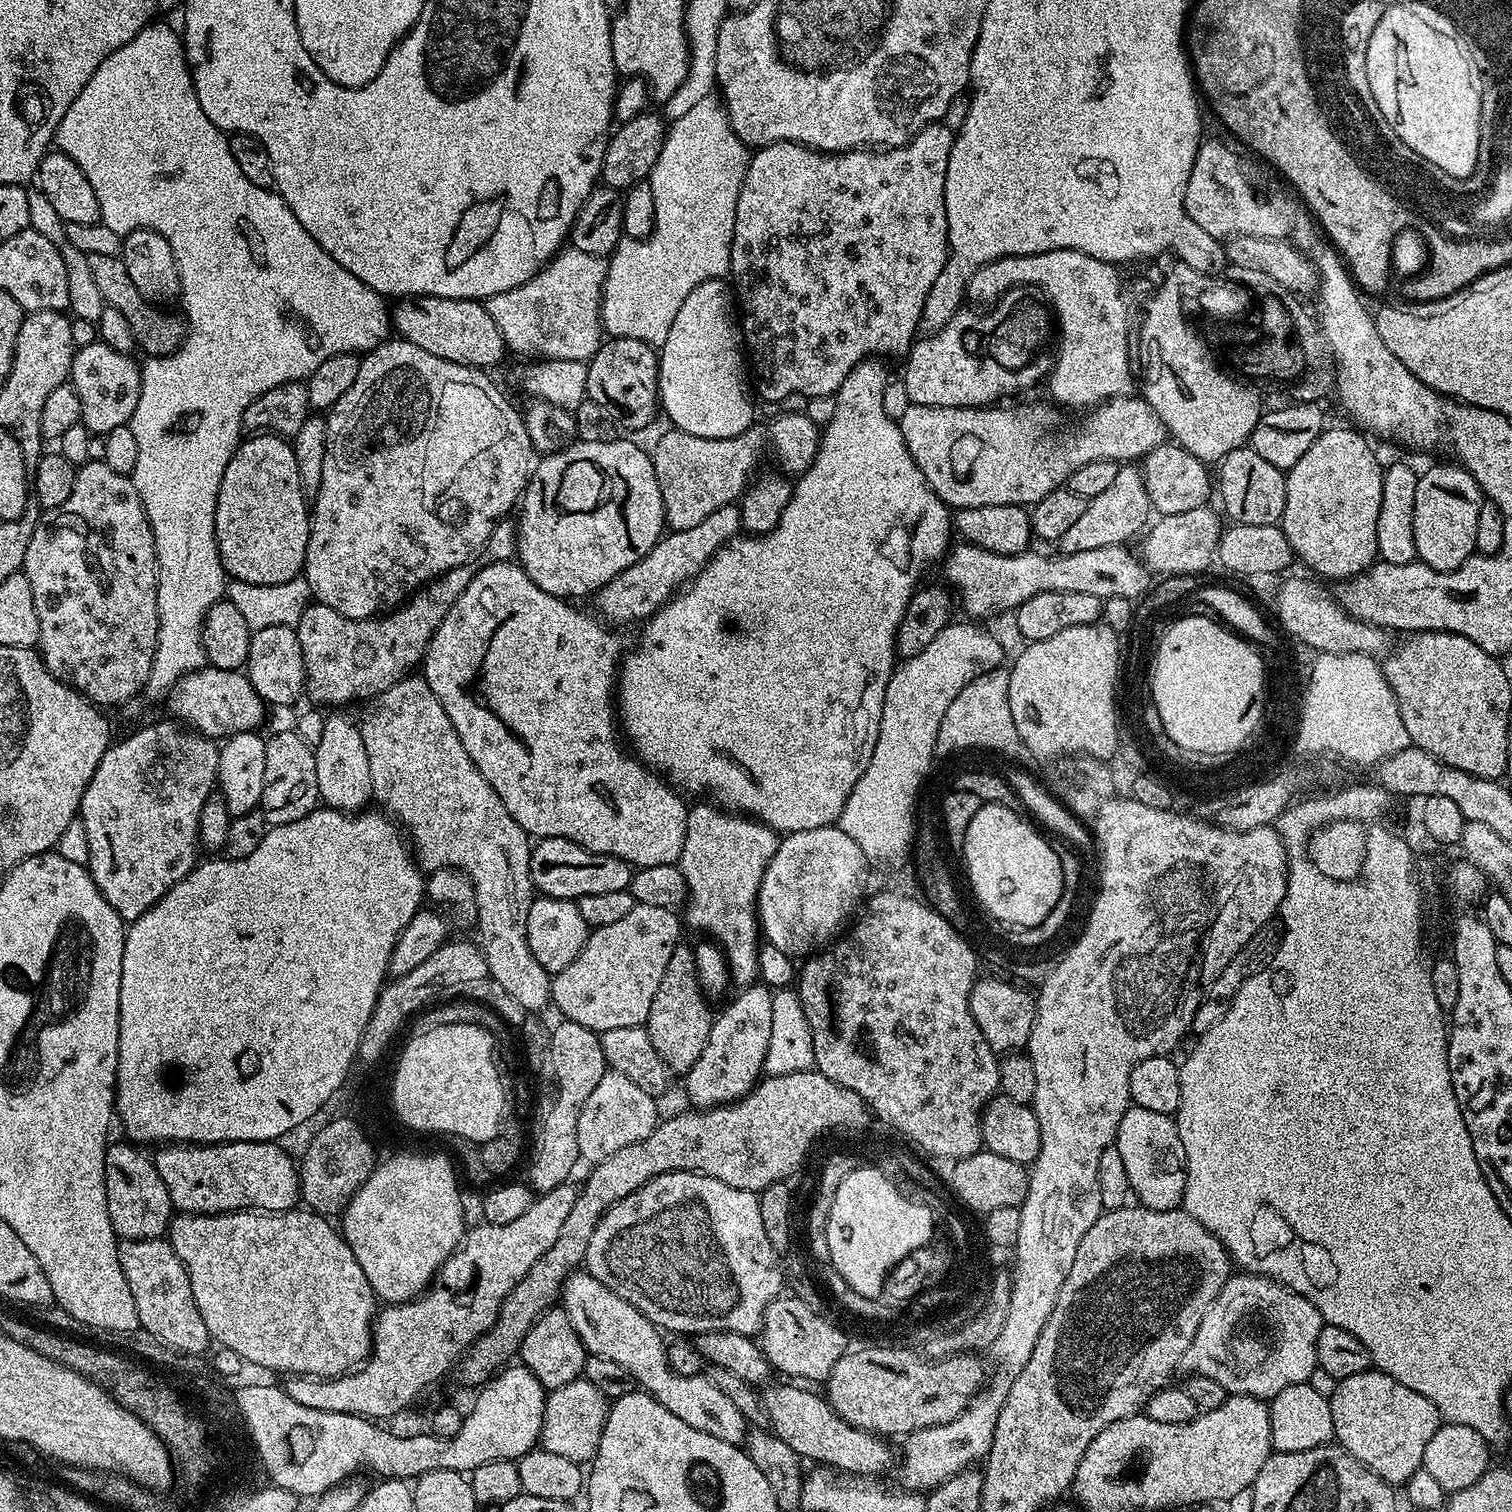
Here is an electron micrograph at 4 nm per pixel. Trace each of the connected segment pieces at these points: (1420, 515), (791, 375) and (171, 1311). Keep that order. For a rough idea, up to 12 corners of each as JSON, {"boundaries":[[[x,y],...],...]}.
{"boundaries":[[[1455,462],[1419,473],[1414,546],[1452,572],[1476,552],[1482,493]],[[954,139],[755,149],[731,279],[764,400],[907,353]],[[167,1239],[120,1240],[140,1328],[203,1353],[206,1322]]]}

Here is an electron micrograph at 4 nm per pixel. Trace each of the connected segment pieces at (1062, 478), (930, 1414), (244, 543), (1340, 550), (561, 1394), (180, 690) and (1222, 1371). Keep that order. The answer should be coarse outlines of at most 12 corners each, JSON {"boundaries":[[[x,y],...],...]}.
{"boundaries":[[[1142,398],[1073,432],[1033,408],[909,403],[902,438],[949,509],[1031,506],[1165,443]],[[845,1351],[826,1399],[885,1438],[952,1422],[984,1387],[976,1354]],[[283,436],[241,439],[216,495],[225,573],[301,575],[310,504]],[[1325,427],[1286,472],[1295,559],[1339,582],[1377,563],[1384,468]],[[583,1378],[551,1389],[539,1447],[591,1461],[609,1397]],[[243,671],[187,672],[166,703],[209,738],[257,731],[264,700]],[[1233,1274],[1182,1364],[1268,1402],[1318,1366],[1320,1311]]]}

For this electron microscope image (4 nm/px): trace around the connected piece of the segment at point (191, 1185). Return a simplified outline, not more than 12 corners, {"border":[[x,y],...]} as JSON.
{"border":[[271,1140],[172,1144],[177,1213],[291,1212],[300,1174]]}

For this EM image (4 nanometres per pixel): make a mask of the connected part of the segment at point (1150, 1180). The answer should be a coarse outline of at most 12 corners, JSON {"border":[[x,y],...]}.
{"border":[[1129,1107],[1114,1141],[1150,1210],[1180,1208],[1186,1150],[1172,1116]]}

